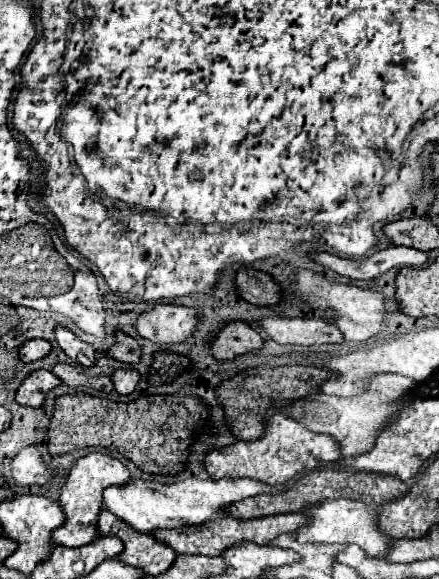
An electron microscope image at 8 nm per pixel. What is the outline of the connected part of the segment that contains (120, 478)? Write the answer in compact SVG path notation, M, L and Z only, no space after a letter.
M90 452L88 456L76 460L76 464L72 466L72 472L68 476L68 482L62 488L60 494L60 506L66 514L66 524L60 526L54 532L54 544L62 544L68 548L80 548L90 544L92 540L96 540L98 536L98 516L100 510L104 508L104 500L102 500L102 492L108 486L124 486L130 482L130 470L116 458L102 454L102 452Z

